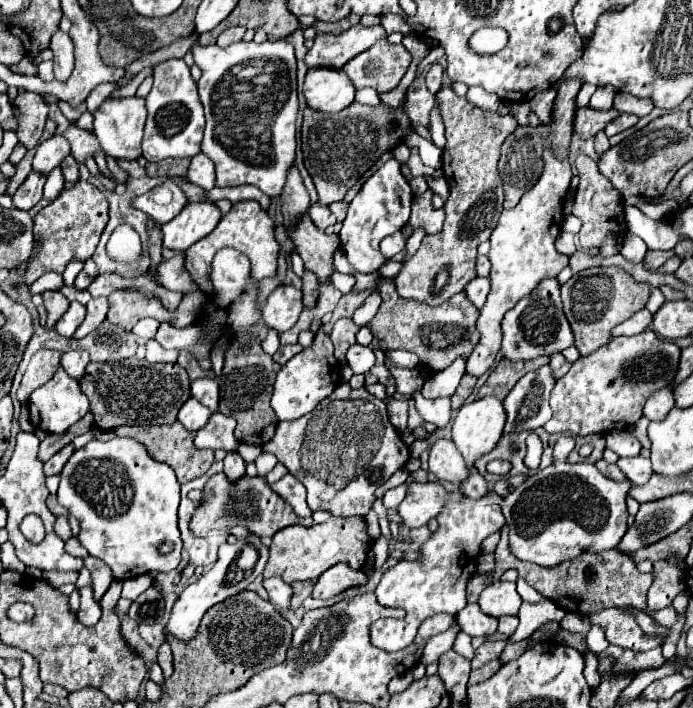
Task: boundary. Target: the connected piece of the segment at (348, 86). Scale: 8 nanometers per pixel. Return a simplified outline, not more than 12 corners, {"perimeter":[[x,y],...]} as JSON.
{"perimeter":[[310,68],[304,98],[312,110],[340,112],[354,102],[342,70]]}

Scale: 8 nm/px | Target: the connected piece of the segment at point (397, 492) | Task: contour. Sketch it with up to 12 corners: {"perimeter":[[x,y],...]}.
{"perimeter":[[408,484],[388,490],[382,498],[386,508],[396,508],[406,496]]}

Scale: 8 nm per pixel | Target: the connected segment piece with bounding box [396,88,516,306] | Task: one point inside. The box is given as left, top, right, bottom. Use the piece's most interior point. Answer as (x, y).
(444, 264)

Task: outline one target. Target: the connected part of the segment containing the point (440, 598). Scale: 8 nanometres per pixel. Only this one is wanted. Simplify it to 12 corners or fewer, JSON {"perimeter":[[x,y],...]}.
{"perimeter":[[494,490],[438,514],[420,560],[400,560],[376,588],[402,620],[372,626],[396,652],[438,612],[466,606],[482,542],[504,526]]}

